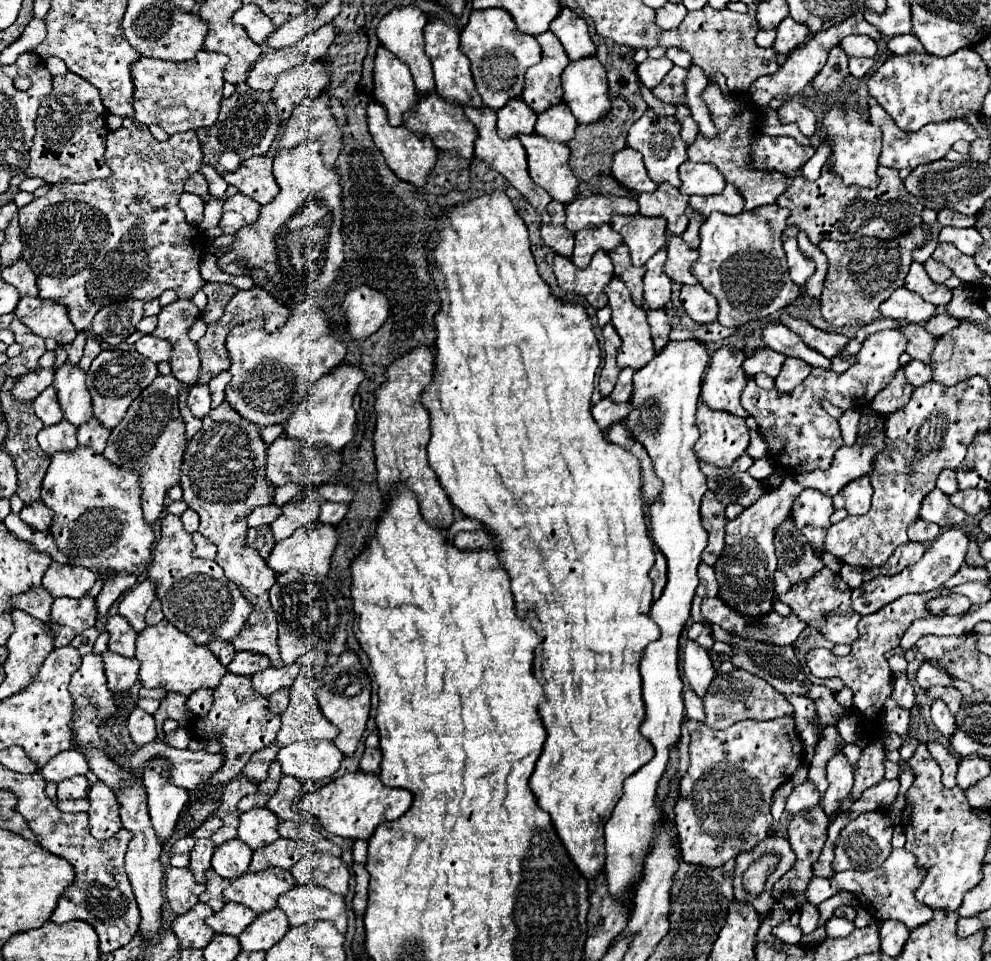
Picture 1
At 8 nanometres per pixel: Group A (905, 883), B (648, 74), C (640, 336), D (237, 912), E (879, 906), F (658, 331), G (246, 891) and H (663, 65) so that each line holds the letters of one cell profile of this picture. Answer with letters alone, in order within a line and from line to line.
A E
B H
C
D
F
G

